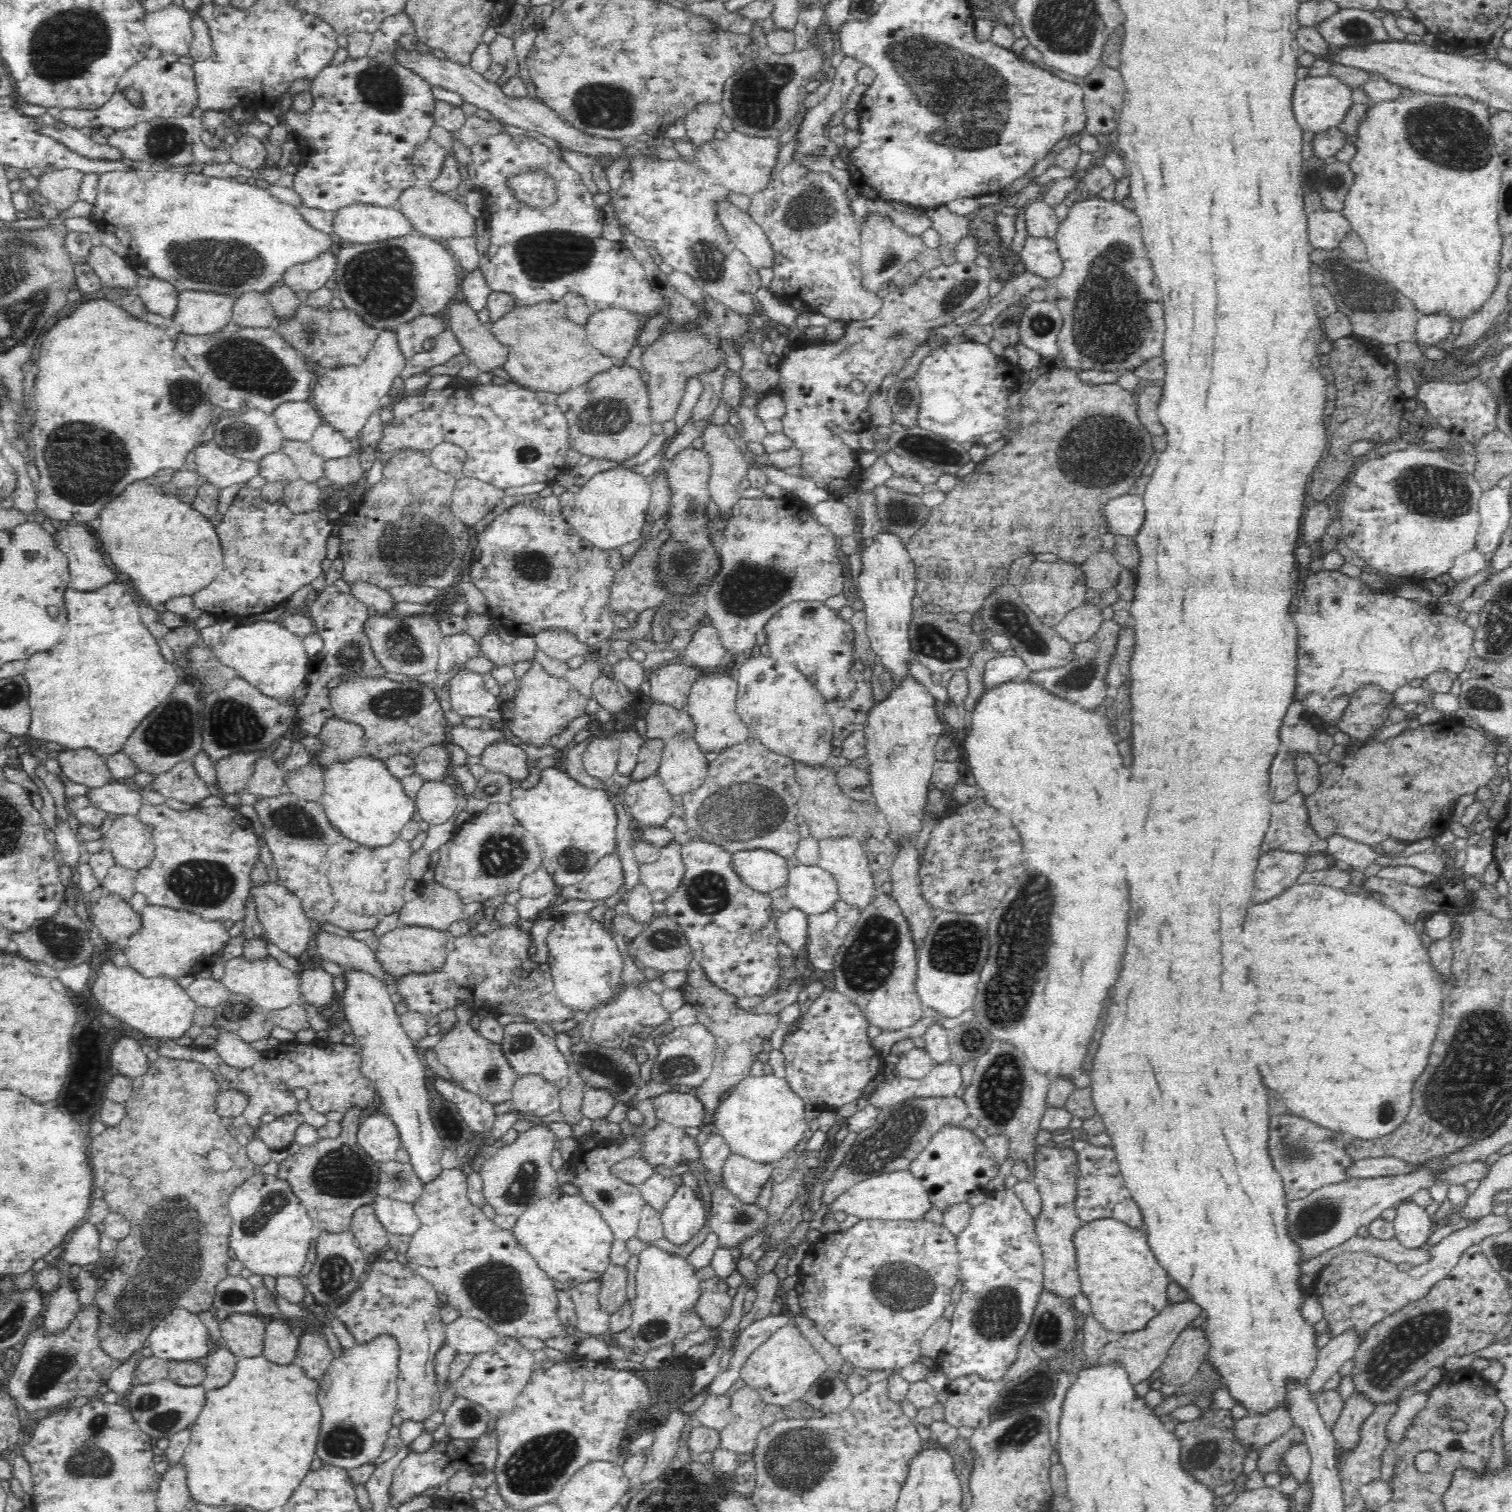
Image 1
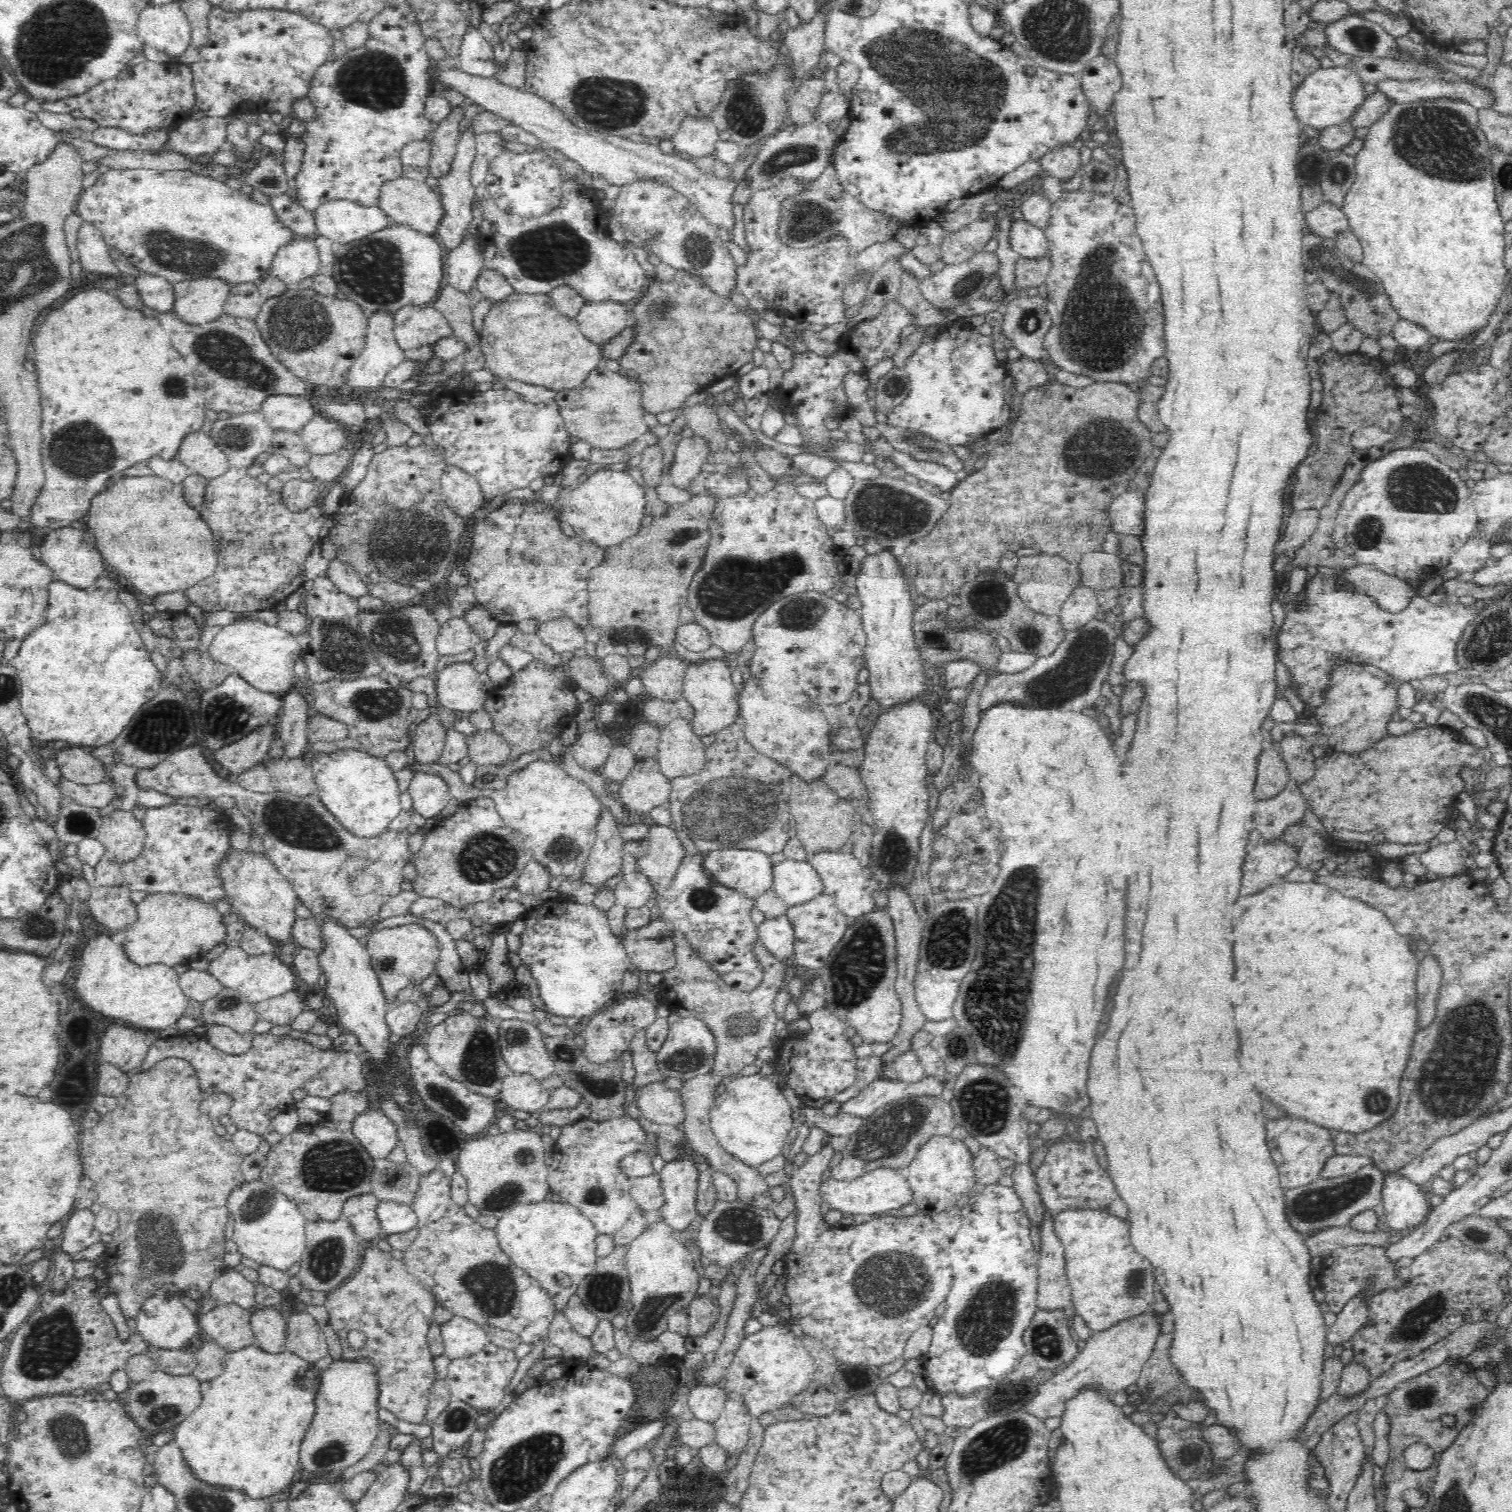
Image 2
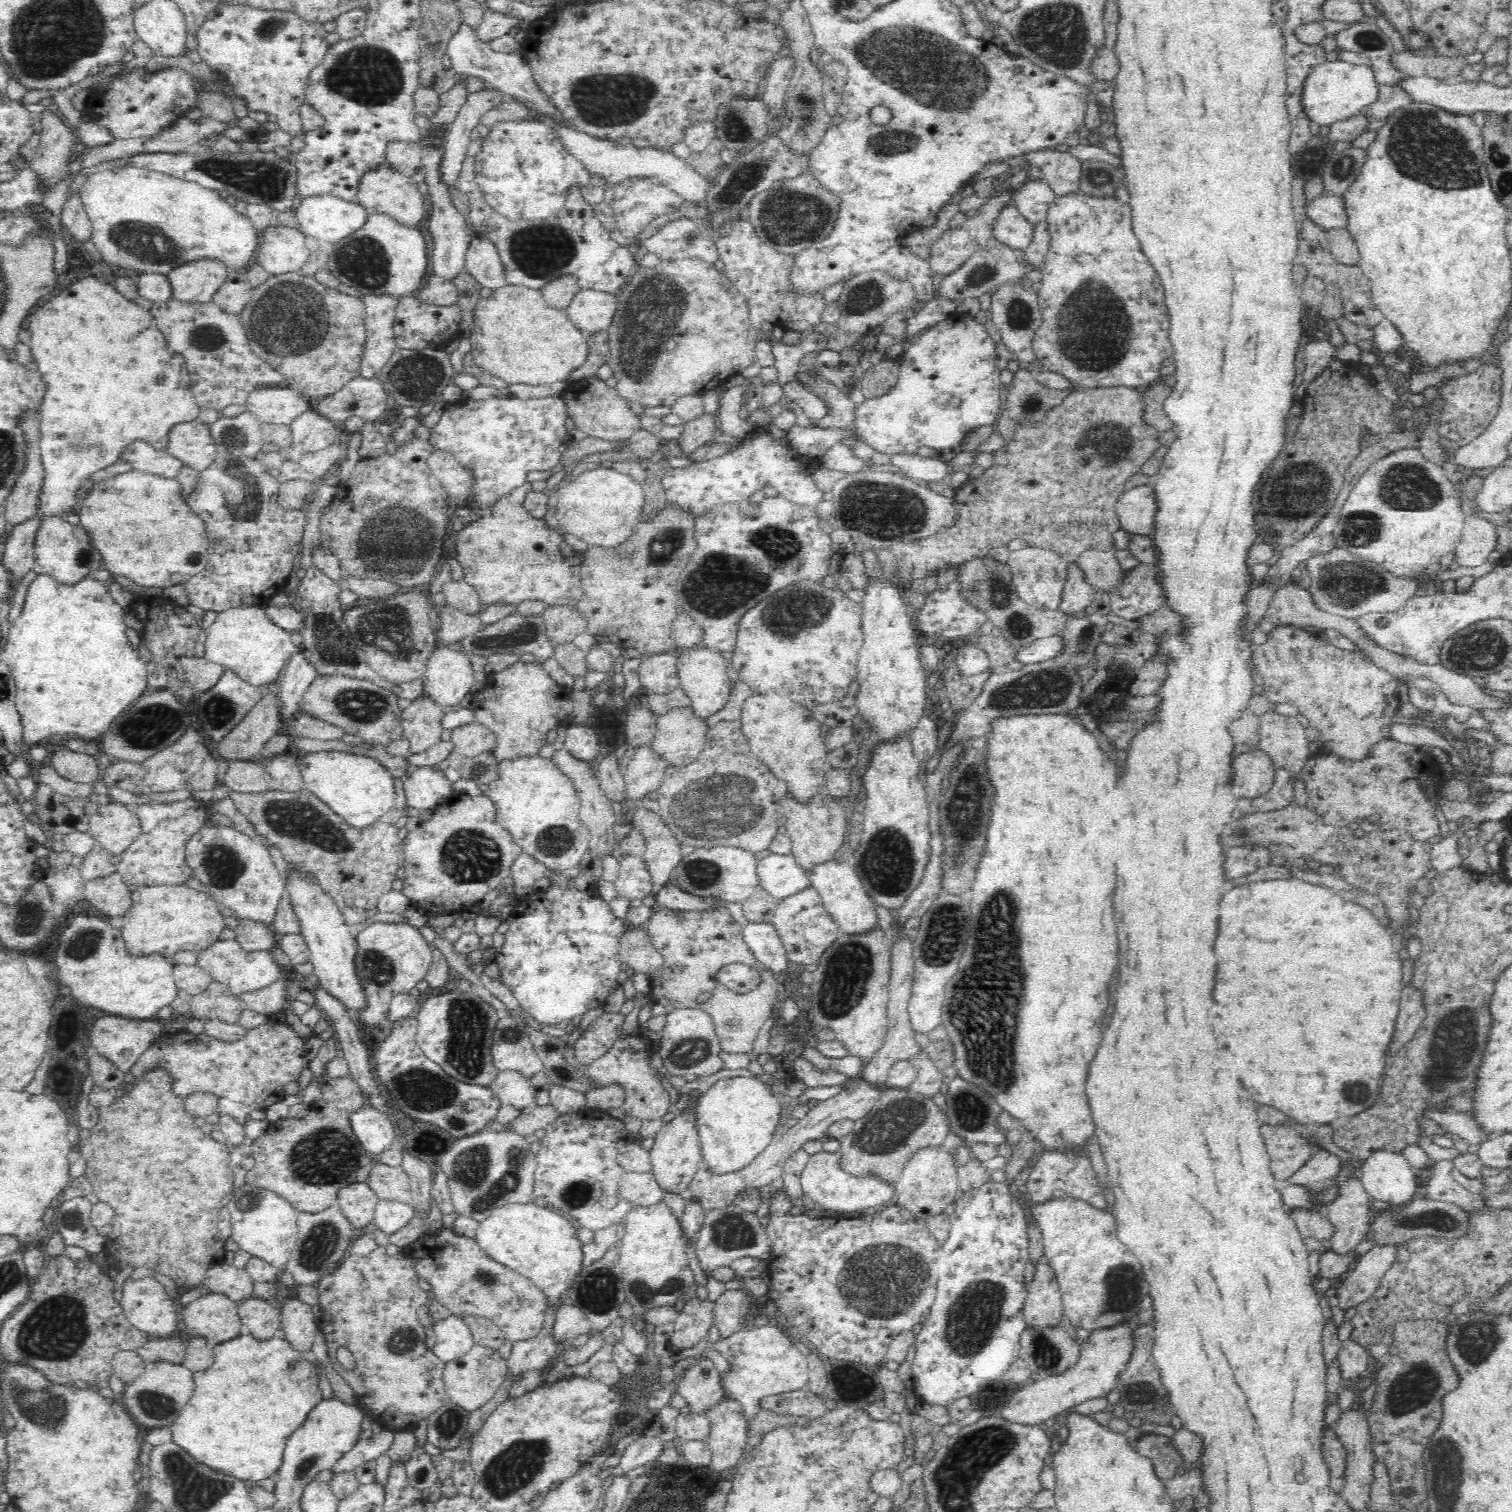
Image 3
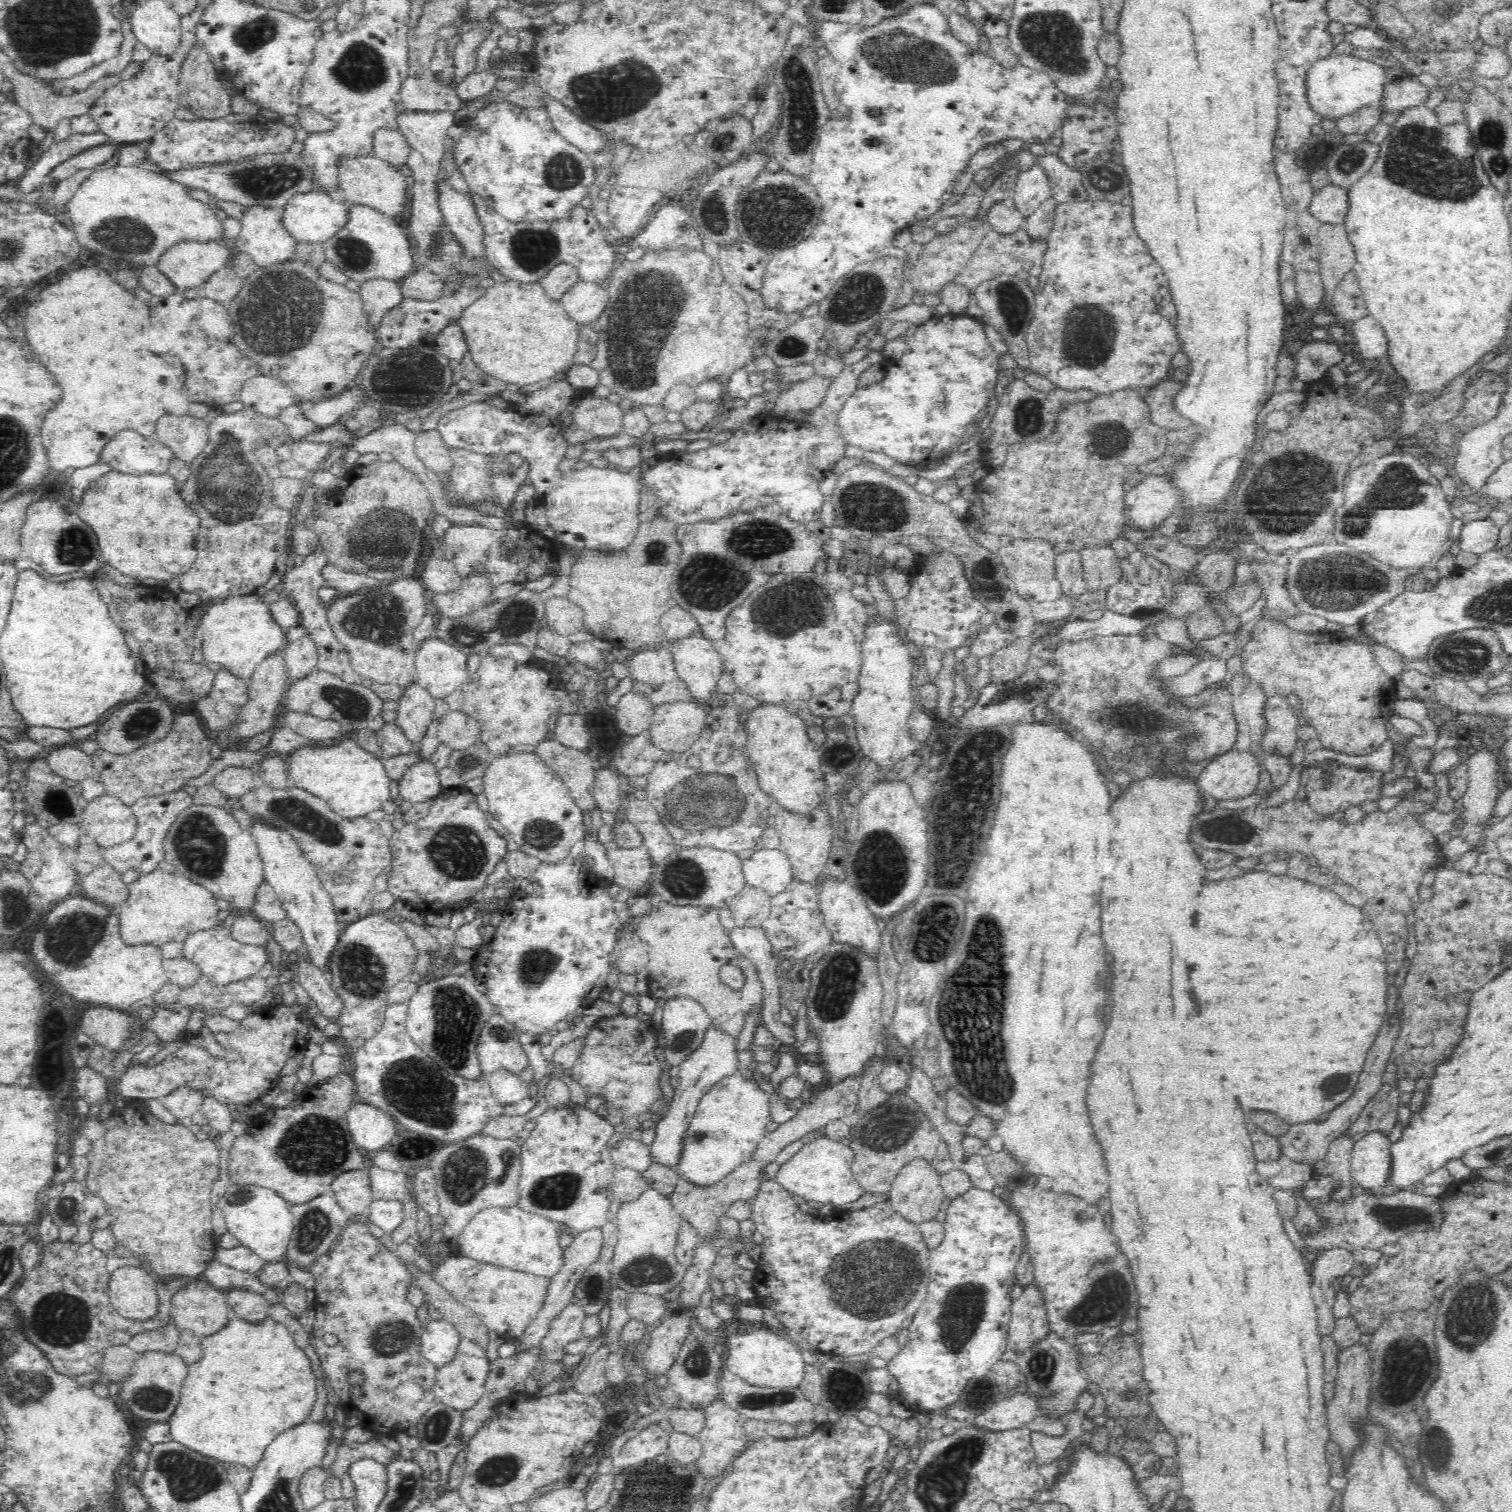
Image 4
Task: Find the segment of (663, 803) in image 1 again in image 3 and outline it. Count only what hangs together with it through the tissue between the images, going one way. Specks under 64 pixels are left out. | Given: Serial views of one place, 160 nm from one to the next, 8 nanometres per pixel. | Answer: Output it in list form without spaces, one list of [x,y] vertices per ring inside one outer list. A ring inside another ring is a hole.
[[[650,744],[626,745],[618,755],[628,801],[631,804],[642,803],[649,792],[660,791],[664,769],[668,764]]]

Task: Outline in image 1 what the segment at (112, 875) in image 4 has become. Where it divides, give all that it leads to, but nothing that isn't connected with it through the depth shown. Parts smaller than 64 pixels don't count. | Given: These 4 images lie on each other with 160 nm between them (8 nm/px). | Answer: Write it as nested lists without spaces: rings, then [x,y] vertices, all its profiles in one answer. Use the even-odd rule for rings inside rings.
[[[105,891],[102,894],[96,904],[92,903],[90,920],[98,926],[99,933],[109,942],[109,944],[118,943],[121,938],[128,940],[128,938],[141,927],[140,913],[134,912],[129,901],[108,891]]]

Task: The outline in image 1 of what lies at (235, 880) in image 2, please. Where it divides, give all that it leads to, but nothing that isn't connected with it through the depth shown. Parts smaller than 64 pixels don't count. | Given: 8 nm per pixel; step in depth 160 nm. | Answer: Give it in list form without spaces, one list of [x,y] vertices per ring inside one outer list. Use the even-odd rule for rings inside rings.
[[[270,879],[268,882],[254,884],[250,880],[247,900],[250,900],[250,904],[254,904],[256,918],[262,924],[263,932],[268,934],[268,938],[272,943],[281,951],[300,961],[304,961],[305,951],[311,947],[313,939],[312,931],[310,931],[311,919],[305,915],[298,896],[286,888],[281,881],[272,882]]]

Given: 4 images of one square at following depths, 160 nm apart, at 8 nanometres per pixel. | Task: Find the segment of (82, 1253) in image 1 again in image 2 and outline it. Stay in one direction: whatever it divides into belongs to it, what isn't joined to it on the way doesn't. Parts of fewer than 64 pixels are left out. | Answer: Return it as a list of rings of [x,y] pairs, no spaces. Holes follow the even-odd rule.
[[[74,1208],[63,1221],[59,1249],[73,1255],[100,1242],[101,1232],[94,1226],[94,1221],[95,1216],[91,1216],[88,1208],[82,1208],[82,1211]]]

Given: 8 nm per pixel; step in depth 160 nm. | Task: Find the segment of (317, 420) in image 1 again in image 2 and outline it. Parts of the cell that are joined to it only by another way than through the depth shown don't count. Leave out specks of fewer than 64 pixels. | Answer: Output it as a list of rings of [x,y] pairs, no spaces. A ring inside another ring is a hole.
[[[274,393],[266,396],[259,407],[274,429],[293,432],[298,432],[317,413],[315,403],[304,395]]]

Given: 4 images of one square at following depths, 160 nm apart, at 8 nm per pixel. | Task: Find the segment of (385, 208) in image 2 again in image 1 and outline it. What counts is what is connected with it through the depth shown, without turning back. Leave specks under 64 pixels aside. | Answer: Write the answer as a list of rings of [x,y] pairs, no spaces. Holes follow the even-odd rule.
[[[418,186],[404,187],[399,193],[395,208],[402,213],[414,232],[422,233],[439,241],[448,238],[464,238],[464,236],[476,236],[477,220],[467,212],[466,206],[450,198],[447,194],[441,194],[434,188],[418,188]]]

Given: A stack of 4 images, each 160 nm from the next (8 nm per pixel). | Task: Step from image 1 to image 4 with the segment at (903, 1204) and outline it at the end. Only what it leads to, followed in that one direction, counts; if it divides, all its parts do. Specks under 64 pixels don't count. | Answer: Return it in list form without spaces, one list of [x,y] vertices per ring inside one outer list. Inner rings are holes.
[[[826,1135],[814,1138],[812,1142],[806,1142],[800,1150],[798,1157],[794,1154],[782,1162],[780,1166],[773,1166],[776,1174],[770,1169],[770,1175],[774,1175],[772,1182],[782,1186],[786,1192],[793,1196],[799,1196],[801,1201],[814,1201],[822,1205],[832,1204],[836,1210],[842,1210],[844,1206],[858,1200],[862,1196],[862,1189],[855,1182],[853,1172],[854,1153],[850,1146],[836,1140],[830,1140]]]

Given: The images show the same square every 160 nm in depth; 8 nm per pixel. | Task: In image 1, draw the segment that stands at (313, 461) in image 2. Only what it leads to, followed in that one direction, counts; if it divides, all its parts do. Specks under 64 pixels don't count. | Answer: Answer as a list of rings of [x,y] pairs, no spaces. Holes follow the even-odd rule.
[[[358,450],[344,458],[330,458],[322,464],[321,476],[328,482],[334,482],[337,487],[358,482],[363,474]]]

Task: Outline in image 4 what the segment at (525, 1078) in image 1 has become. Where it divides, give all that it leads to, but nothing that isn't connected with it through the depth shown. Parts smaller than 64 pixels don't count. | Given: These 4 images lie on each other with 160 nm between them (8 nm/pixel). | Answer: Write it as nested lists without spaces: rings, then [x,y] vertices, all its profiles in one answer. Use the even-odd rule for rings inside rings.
[[[498,1069],[482,1075],[482,1078],[503,1104],[518,1102],[526,1098],[528,1094],[528,1083],[520,1079],[519,1074],[508,1070]]]

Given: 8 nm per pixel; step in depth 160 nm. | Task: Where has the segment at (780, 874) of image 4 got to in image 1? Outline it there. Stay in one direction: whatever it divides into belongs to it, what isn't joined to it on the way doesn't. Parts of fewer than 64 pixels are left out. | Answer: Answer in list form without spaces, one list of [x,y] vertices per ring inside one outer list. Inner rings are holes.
[[[799,863],[790,866],[784,890],[792,908],[805,914],[824,912],[836,899],[840,899],[833,876],[818,865]]]

